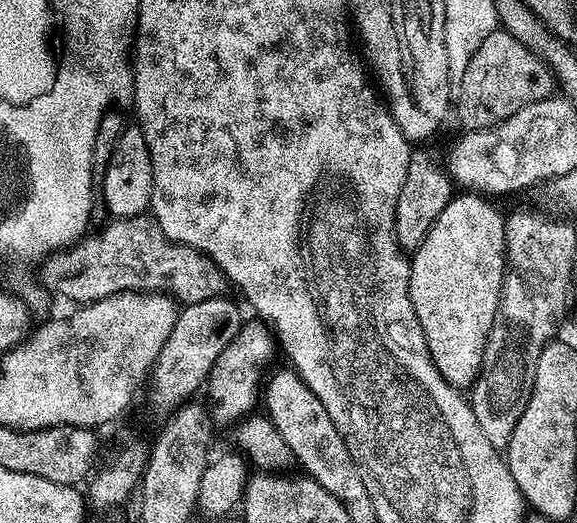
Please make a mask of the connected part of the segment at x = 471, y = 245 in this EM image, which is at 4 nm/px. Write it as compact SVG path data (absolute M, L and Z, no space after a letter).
M476 191L462 193L447 202L421 245L412 249L409 289L435 366L453 388L469 390L483 366L483 350L505 277L506 213Z

